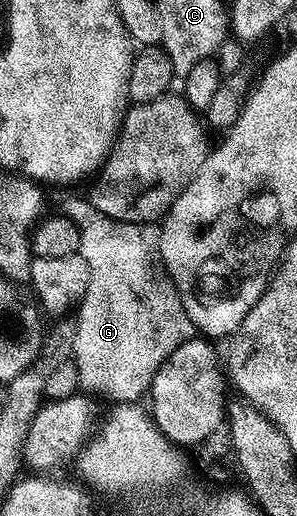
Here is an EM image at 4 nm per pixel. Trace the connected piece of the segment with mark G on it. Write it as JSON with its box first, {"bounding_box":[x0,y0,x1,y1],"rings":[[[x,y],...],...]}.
{"bounding_box":[59,197,197,403],"rings":[[[65,197],[62,199],[59,207],[60,214],[68,216],[80,231],[80,249],[78,254],[87,261],[89,267],[88,285],[84,291],[84,297],[80,300],[76,312],[76,331],[75,337],[72,339],[72,362],[76,365],[78,386],[88,394],[96,395],[101,393],[108,395],[113,403],[129,403],[140,402],[147,394],[150,385],[153,383],[154,375],[161,367],[163,361],[170,355],[179,345],[191,339],[197,331],[193,322],[190,321],[185,308],[182,305],[182,299],[178,295],[178,291],[174,287],[174,283],[169,274],[162,265],[161,250],[159,249],[159,241],[161,240],[161,228],[156,222],[152,223],[135,223],[121,222],[118,219],[107,217],[105,214],[99,213],[97,209],[89,202],[88,198],[81,197]]]}

